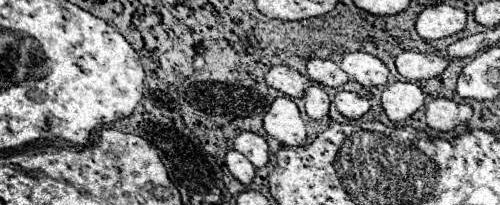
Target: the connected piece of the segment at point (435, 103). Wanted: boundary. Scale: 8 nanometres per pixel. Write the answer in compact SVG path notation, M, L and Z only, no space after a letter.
M432 99L426 107L426 123L436 131L450 131L472 117L472 107L454 99Z

